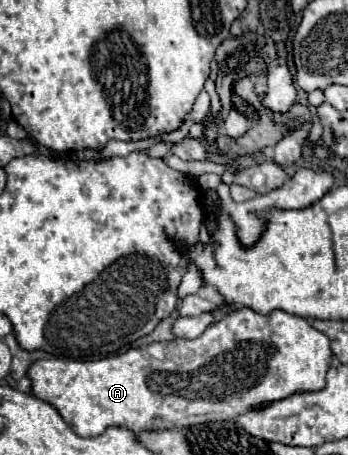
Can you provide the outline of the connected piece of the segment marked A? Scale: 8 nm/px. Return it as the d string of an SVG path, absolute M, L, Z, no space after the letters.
M243 307L213 323L193 341L173 339L165 343L151 343L147 347L133 347L121 355L97 361L39 359L31 365L27 375L35 397L53 405L77 435L95 437L107 427L123 427L139 433L189 427L197 423L203 425L207 421L229 421L295 393L313 393L323 389L329 361L329 339L321 331L313 329L307 319L287 315L285 311L261 315Z

